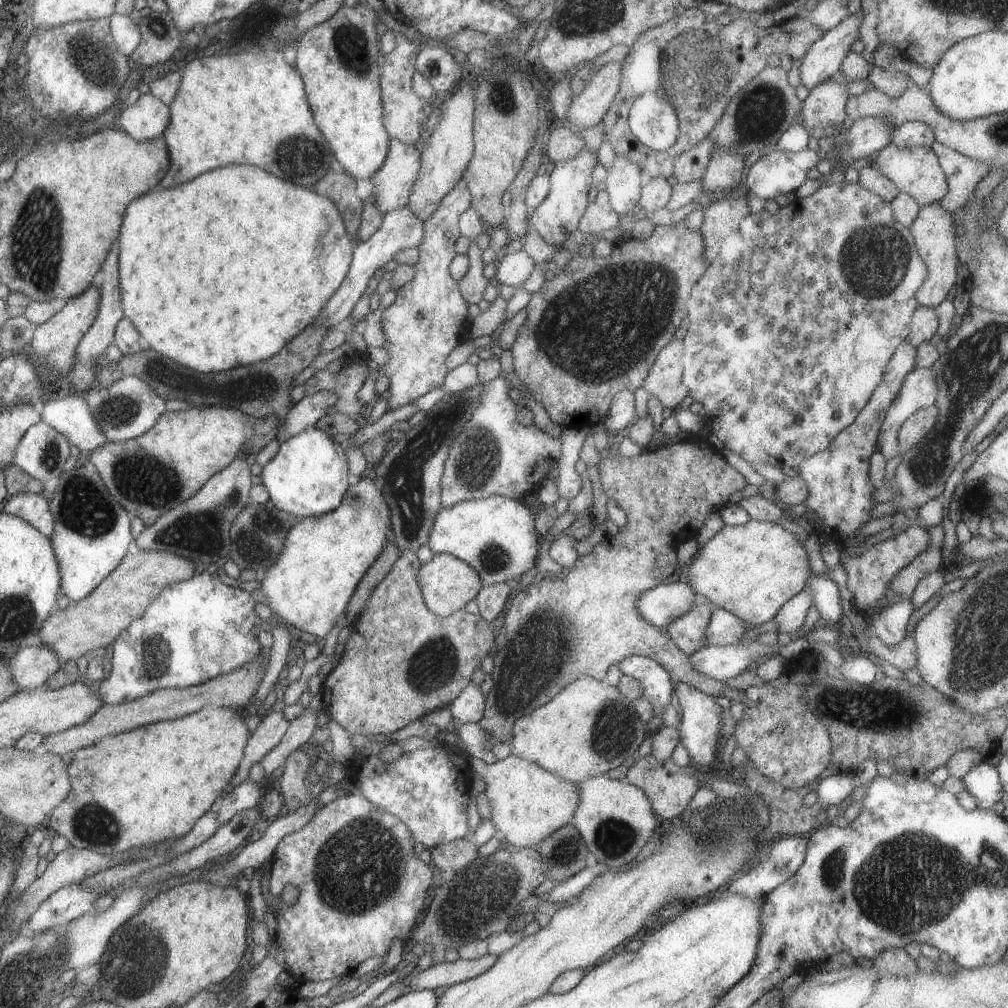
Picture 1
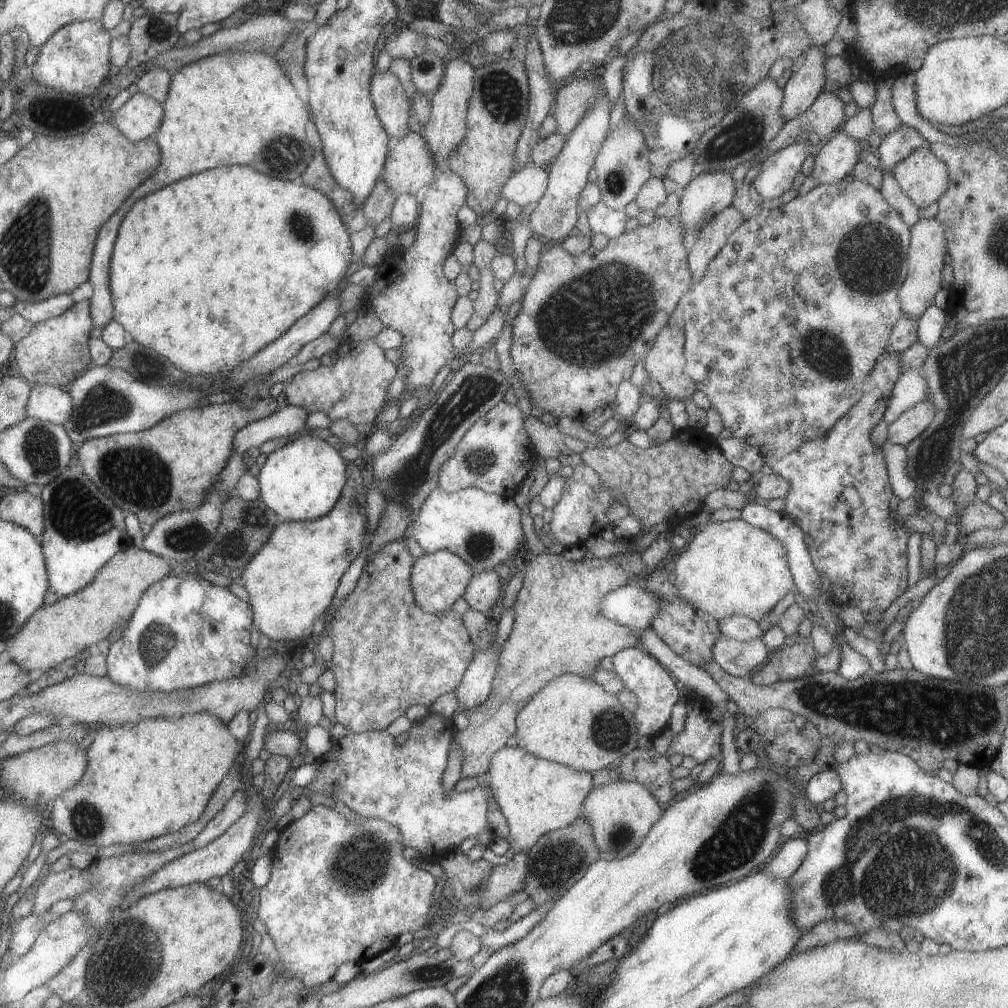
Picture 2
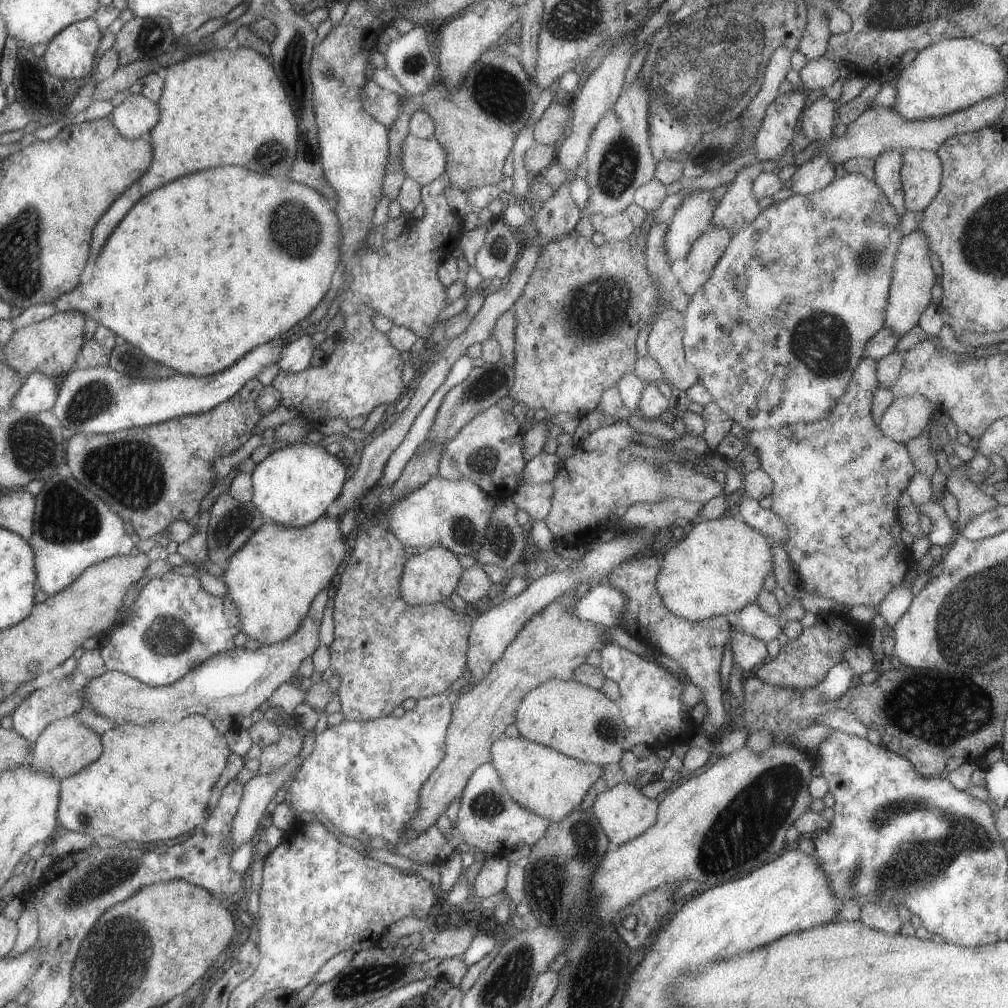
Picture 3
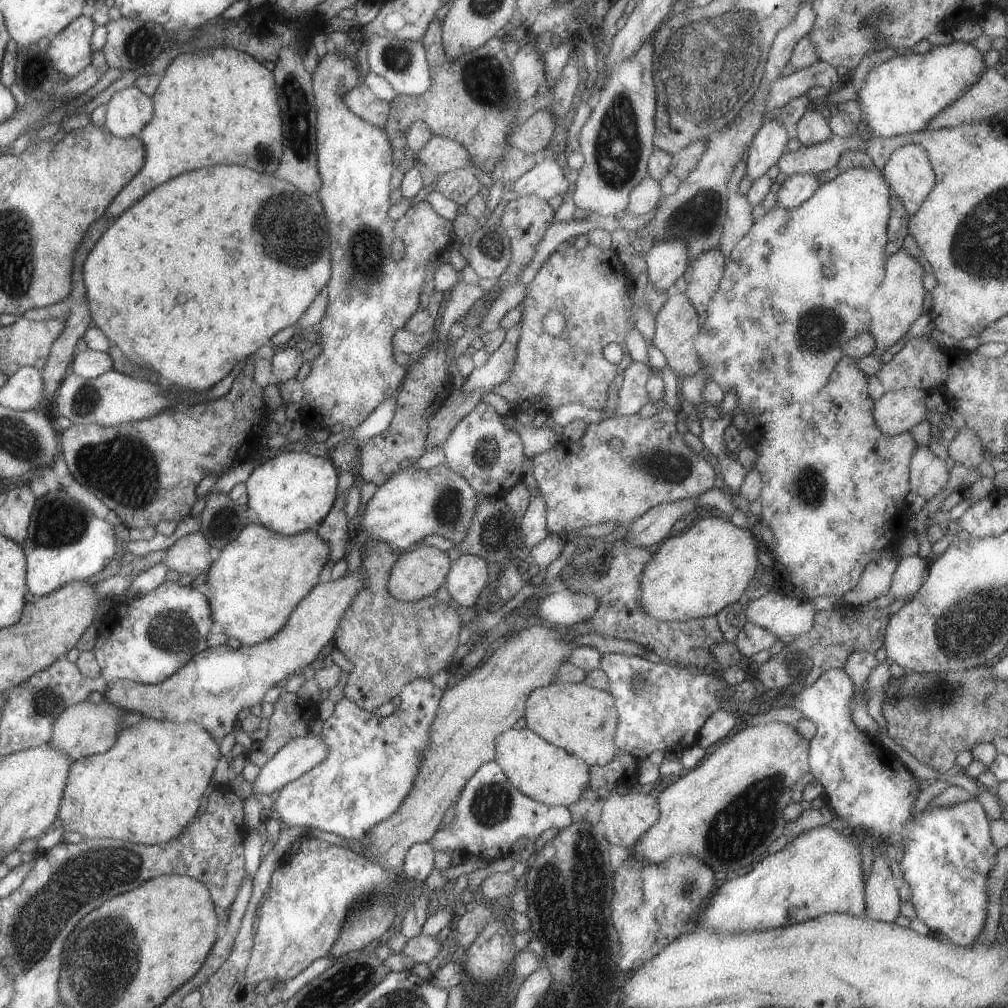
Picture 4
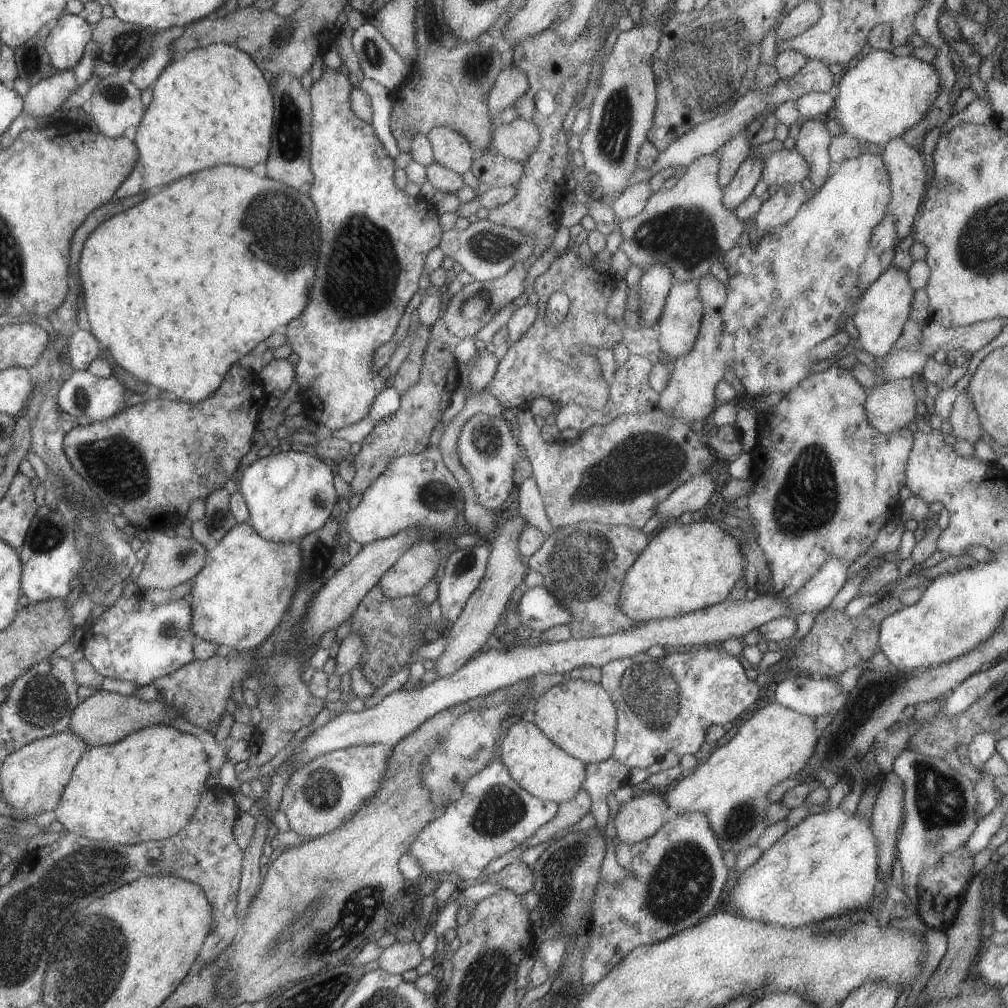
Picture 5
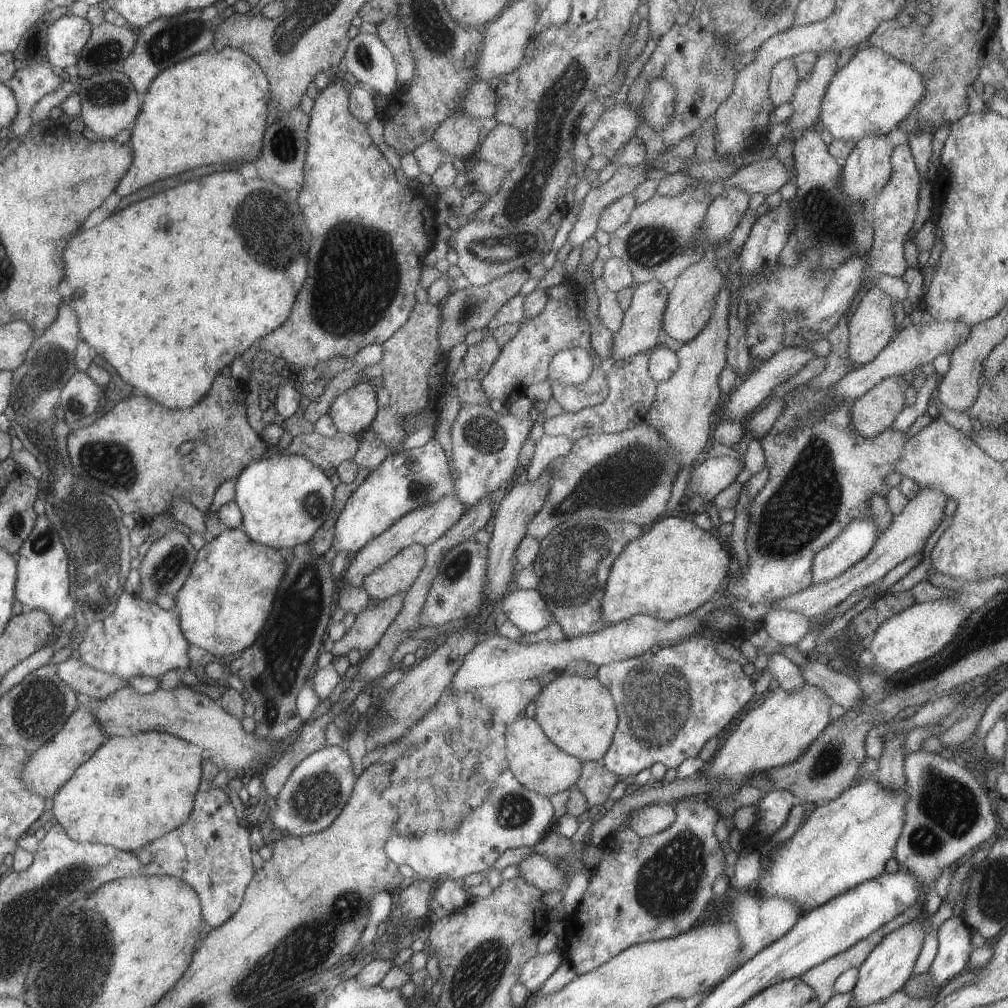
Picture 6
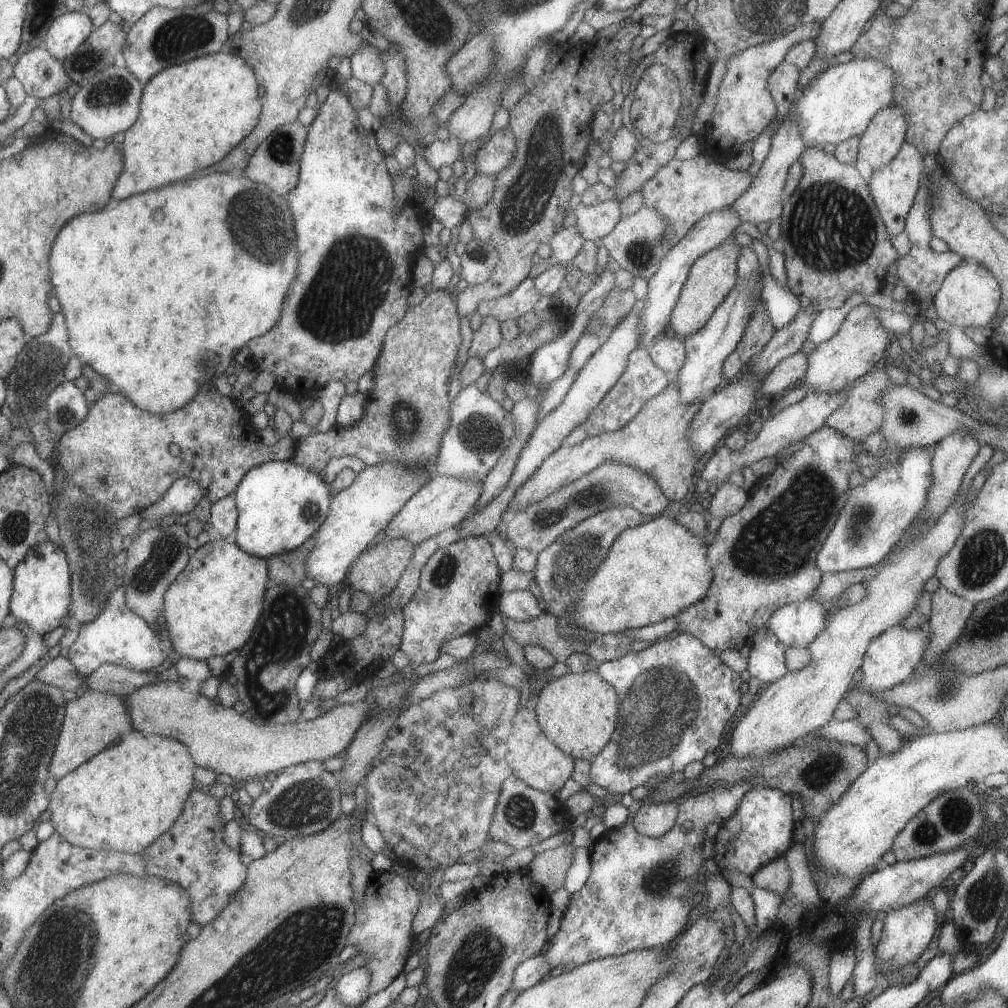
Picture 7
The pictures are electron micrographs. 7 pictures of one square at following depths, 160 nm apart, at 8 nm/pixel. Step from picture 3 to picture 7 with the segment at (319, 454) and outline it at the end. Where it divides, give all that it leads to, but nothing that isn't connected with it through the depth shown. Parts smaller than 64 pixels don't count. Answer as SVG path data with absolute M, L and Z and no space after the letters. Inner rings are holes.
M289 459L269 461L250 468L236 486L234 501L236 504L235 542L241 550L256 557L269 558L297 548L313 534L328 515L331 498L329 484L323 481L319 473L299 466Z

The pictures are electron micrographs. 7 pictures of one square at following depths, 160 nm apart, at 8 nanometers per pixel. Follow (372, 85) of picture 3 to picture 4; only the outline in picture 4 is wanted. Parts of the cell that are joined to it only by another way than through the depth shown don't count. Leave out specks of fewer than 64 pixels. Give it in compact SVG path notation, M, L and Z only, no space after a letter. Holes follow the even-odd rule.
M362 82L348 90L342 99L345 106L364 121L378 127L382 127L387 122L389 102L377 98Z

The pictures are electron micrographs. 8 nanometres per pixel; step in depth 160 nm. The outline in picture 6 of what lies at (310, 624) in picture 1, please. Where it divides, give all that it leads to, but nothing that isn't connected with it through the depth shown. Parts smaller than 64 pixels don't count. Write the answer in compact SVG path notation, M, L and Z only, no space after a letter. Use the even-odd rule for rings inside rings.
M241 528L224 529L196 552L195 562L179 591L174 595L179 628L187 645L195 645L216 659L226 660L235 652L253 645L265 624L275 592L281 584L288 566L277 550L251 542Z

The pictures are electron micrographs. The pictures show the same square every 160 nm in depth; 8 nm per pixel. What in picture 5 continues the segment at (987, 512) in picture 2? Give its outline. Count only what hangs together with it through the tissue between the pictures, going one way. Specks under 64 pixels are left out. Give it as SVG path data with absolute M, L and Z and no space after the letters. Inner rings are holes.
M965 390L955 398L948 421L952 426L951 433L954 434L956 440L966 440L974 446L979 440L985 438L978 414Z

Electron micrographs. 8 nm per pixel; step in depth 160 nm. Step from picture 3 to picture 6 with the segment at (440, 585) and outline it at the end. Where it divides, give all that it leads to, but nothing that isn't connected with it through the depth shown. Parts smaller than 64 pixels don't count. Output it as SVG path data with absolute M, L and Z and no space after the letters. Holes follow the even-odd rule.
M419 544L405 546L379 568L363 576L361 587L370 599L381 601L399 592L406 592L423 568L423 548Z

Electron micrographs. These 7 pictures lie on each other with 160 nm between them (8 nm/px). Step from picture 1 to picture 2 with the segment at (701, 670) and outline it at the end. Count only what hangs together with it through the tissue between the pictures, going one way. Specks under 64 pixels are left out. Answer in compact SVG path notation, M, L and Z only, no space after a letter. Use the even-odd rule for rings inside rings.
M721 634L711 647L712 659L734 677L748 677L753 668L764 664L768 653L761 639L736 641Z

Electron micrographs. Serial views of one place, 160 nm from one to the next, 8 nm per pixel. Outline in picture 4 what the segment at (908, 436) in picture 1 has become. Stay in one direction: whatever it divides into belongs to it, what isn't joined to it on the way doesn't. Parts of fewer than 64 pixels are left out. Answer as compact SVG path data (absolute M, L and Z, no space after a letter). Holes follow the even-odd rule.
M907 387L886 391L873 401L873 418L877 428L886 435L908 432L911 426L926 418L927 392Z

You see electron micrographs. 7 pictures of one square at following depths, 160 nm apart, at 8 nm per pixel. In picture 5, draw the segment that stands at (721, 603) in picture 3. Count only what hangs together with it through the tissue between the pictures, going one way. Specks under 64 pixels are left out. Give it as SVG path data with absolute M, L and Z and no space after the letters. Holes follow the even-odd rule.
M715 521L691 522L689 524L667 524L655 536L649 537L648 545L639 553L624 574L618 597L621 612L632 621L647 622L651 619L678 617L705 607L723 602L733 584L744 576L746 569L745 550L737 539L721 529Z

